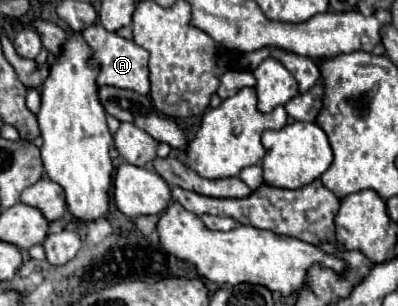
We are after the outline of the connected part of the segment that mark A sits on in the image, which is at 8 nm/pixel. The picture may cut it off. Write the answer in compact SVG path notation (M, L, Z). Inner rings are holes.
M91 25L81 35L89 43L89 47L95 51L93 63L101 67L99 77L97 77L97 83L101 87L111 85L111 87L119 87L119 89L131 89L141 95L149 93L149 69L147 69L149 53L143 47L139 47L135 41L123 39L117 33L107 31L103 25Z

